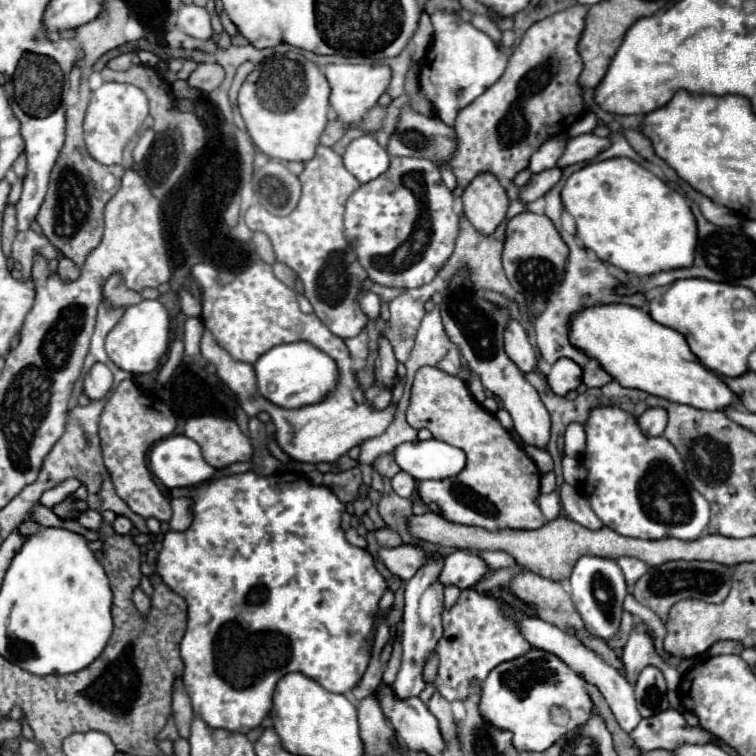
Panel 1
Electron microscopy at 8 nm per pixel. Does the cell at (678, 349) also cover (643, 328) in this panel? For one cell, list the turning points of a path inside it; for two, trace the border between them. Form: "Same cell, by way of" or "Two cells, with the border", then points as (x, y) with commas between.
Same cell, by way of (668, 338)

